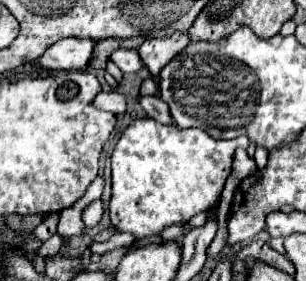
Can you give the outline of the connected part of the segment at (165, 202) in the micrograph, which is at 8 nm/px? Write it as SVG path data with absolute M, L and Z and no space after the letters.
M152 118L134 120L118 140L112 152L112 200L110 200L110 220L118 232L132 232L138 238L160 234L162 228L190 220L194 214L204 212L216 204L226 178L232 170L232 156L238 144L244 138L236 140L214 140L204 130L190 128L180 130L176 126L158 124Z

